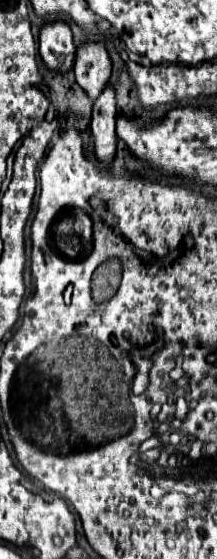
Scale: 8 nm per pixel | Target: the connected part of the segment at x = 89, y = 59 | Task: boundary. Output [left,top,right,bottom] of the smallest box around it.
[74,44,112,100]

